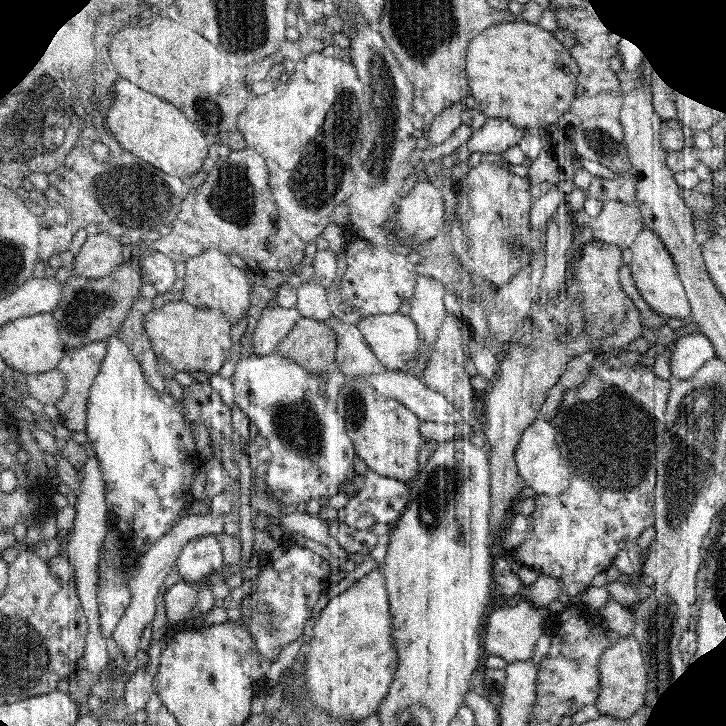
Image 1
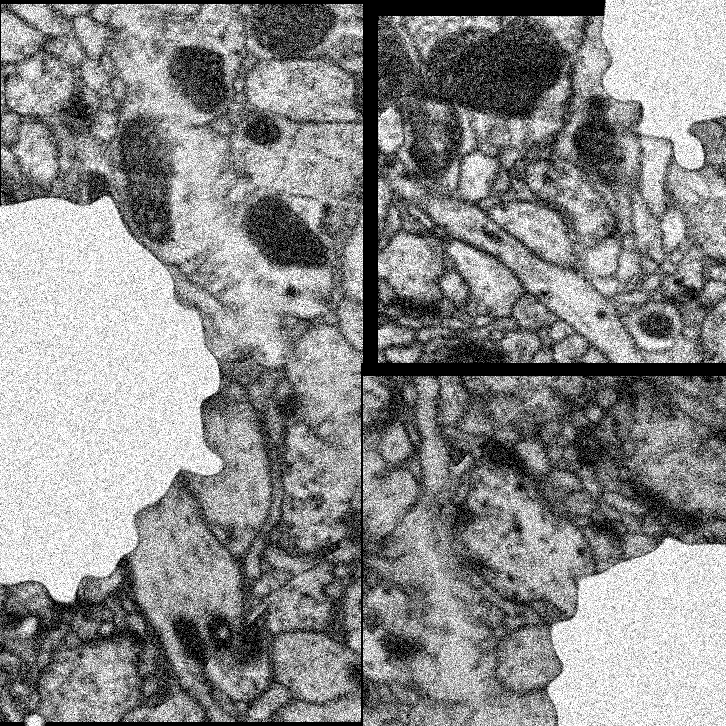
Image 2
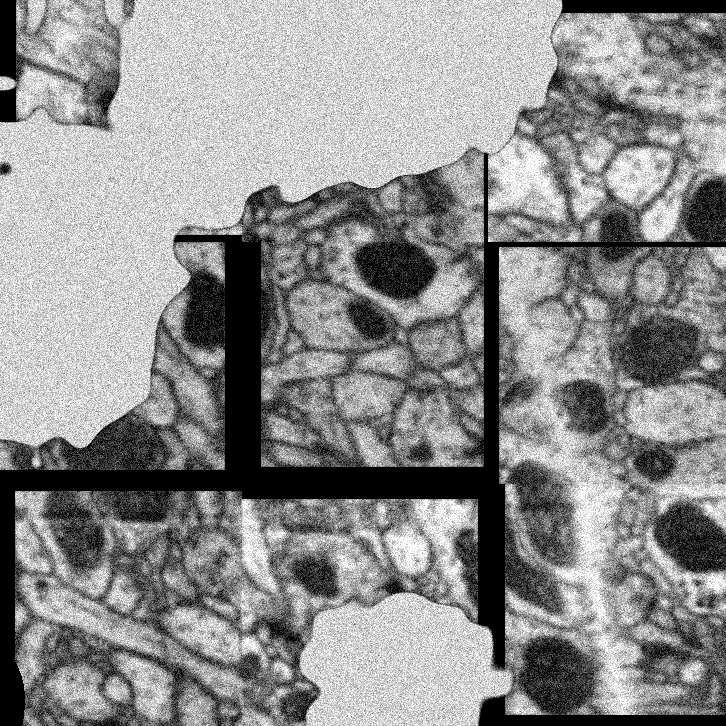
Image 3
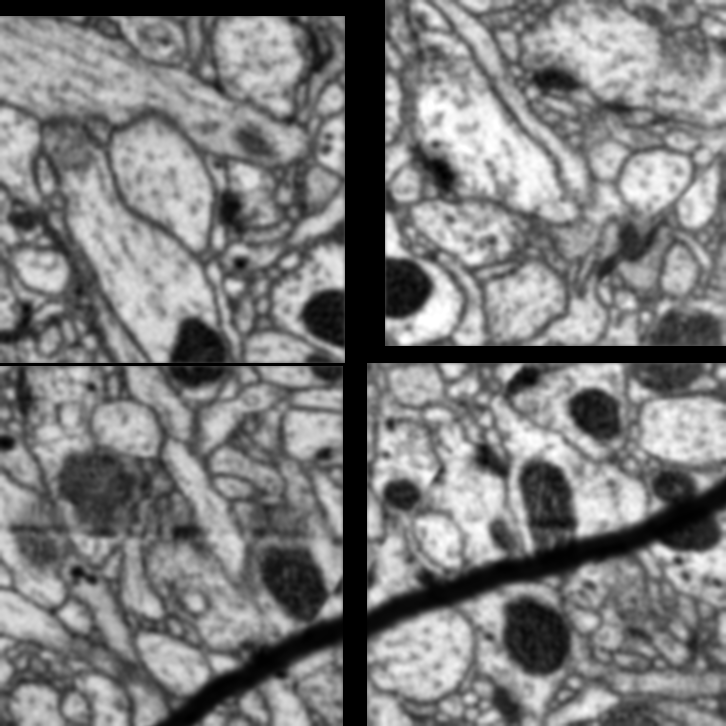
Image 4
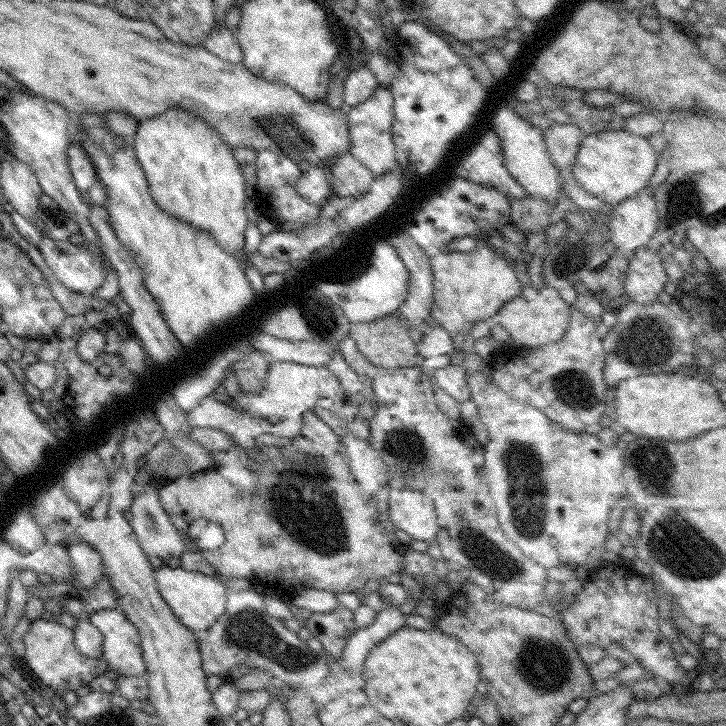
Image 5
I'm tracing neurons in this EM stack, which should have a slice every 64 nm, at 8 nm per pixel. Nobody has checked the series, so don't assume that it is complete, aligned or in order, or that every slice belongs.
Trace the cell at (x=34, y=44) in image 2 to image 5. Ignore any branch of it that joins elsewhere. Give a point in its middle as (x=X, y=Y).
(x=312, y=396)

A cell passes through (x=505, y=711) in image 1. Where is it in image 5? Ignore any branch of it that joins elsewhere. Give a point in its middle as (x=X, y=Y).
(x=19, y=186)

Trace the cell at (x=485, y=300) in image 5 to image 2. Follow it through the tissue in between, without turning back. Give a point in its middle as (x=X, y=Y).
(x=541, y=657)

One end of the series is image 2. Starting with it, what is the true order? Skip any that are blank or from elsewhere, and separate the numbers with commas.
2, 1, 3, 4, 5

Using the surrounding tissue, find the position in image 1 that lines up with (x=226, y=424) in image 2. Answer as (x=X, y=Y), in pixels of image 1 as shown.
(x=325, y=700)

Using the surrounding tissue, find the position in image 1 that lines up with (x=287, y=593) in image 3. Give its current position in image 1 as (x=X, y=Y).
(x=545, y=247)

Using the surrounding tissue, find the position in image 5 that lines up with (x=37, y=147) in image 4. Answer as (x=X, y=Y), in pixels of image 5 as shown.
(x=64, y=133)

